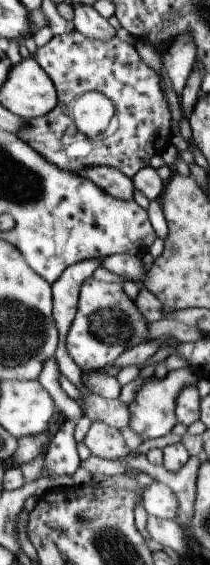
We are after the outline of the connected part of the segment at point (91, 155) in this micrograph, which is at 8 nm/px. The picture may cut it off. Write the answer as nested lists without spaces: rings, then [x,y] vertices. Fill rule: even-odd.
[[[77,30],[69,34],[53,36],[52,39],[37,48],[34,57],[54,79],[55,86],[58,87],[59,104],[49,115],[27,120],[23,126],[23,132],[19,138],[23,138],[31,148],[39,151],[43,158],[55,163],[61,170],[71,171],[73,174],[81,176],[84,171],[97,168],[97,166],[107,166],[121,170],[125,176],[134,178],[144,168],[149,168],[151,158],[155,154],[163,154],[171,146],[171,110],[165,98],[165,92],[161,90],[161,78],[159,72],[155,71],[139,56],[134,44],[129,44],[120,40],[117,36],[113,40],[99,40],[99,38],[87,38],[85,34]],[[99,91],[113,101],[116,108],[116,117],[119,120],[119,130],[105,140],[91,140],[90,136],[77,136],[80,130],[73,128],[73,118],[71,108],[76,104],[75,100],[88,92]]]

